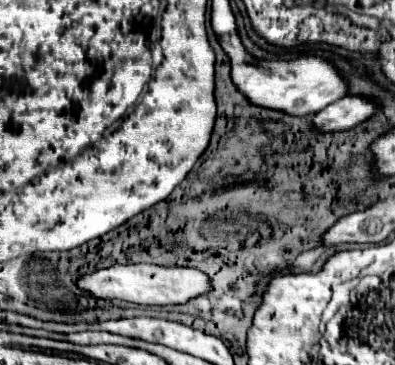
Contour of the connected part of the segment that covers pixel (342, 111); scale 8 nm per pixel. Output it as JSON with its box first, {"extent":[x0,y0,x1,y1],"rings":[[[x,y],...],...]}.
{"extent":[312,95,376,133],"rings":[[[346,95],[338,99],[336,103],[328,105],[326,109],[312,115],[312,127],[318,133],[338,133],[348,131],[362,121],[366,121],[370,115],[376,113],[376,103],[366,97]]]}

